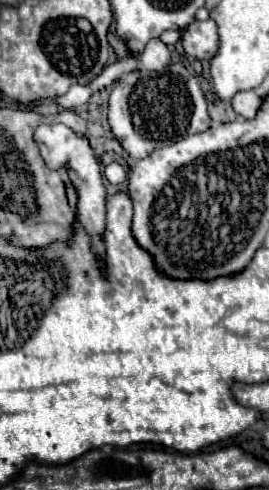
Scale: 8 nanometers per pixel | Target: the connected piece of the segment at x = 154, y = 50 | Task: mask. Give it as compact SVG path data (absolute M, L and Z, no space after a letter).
M150 39L140 55L140 61L148 71L162 71L170 63L170 51L160 39Z

